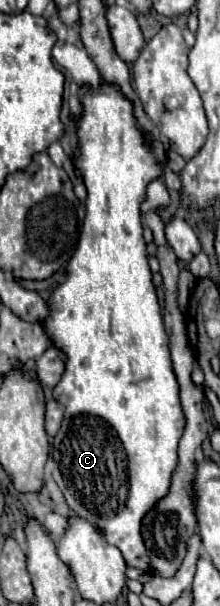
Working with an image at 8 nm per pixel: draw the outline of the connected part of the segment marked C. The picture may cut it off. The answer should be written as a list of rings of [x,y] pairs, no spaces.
[[[107,83],[101,85],[99,89],[81,87],[79,95],[81,95],[81,103],[83,103],[83,115],[77,119],[77,137],[81,141],[81,149],[75,153],[77,155],[75,165],[81,169],[83,183],[87,187],[87,215],[85,215],[85,223],[83,223],[83,231],[81,231],[81,237],[79,237],[77,251],[73,253],[73,257],[69,259],[69,265],[67,265],[67,281],[61,283],[53,291],[51,301],[49,301],[51,313],[43,321],[47,333],[53,337],[53,345],[59,347],[61,351],[65,351],[65,355],[67,355],[65,373],[63,373],[61,381],[57,383],[57,387],[53,389],[53,397],[65,407],[63,425],[61,425],[61,429],[55,435],[55,441],[53,441],[53,461],[57,463],[57,467],[53,471],[53,479],[61,487],[61,491],[65,495],[65,501],[75,511],[75,515],[89,521],[91,525],[97,525],[97,529],[101,529],[101,535],[105,537],[105,541],[119,547],[119,551],[123,553],[129,567],[151,573],[149,551],[145,549],[145,543],[141,541],[141,521],[143,521],[145,513],[149,513],[149,509],[153,509],[153,505],[157,501],[161,501],[161,497],[165,497],[165,493],[169,493],[169,481],[171,481],[173,471],[177,467],[177,445],[179,445],[179,439],[181,439],[181,433],[183,433],[183,427],[185,427],[185,417],[183,417],[181,403],[179,403],[179,385],[177,385],[175,373],[171,369],[171,359],[169,359],[169,337],[167,337],[165,327],[163,327],[161,309],[159,309],[155,287],[153,287],[153,281],[151,281],[151,269],[147,265],[147,251],[145,251],[143,229],[141,229],[141,221],[139,221],[141,219],[139,203],[145,197],[145,187],[147,187],[149,181],[153,181],[153,179],[157,179],[161,175],[161,167],[155,161],[153,147],[149,147],[145,143],[143,133],[137,129],[131,101],[127,101],[121,95],[119,87],[107,85]]]

